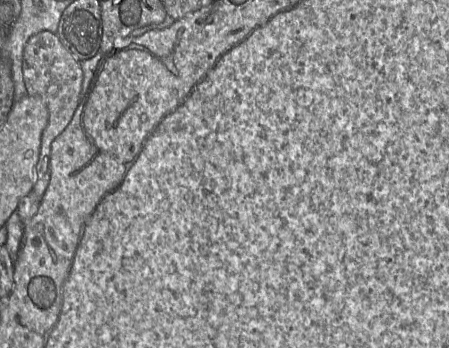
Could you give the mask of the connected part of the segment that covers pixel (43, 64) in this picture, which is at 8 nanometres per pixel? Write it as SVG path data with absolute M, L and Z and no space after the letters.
M41 31L30 37L23 53L23 77L28 95L41 97L47 105L49 118L40 146L33 191L42 199L50 181L50 153L52 142L68 126L82 99L83 70L78 61L62 44L58 35Z

